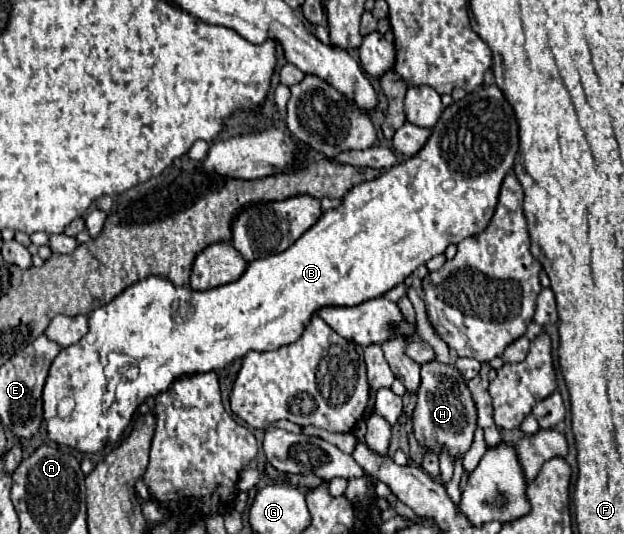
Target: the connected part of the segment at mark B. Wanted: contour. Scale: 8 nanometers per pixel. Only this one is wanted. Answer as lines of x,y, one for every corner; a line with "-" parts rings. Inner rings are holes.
496,85
482,87
444,109
440,121
432,129
432,137
418,155
390,167
372,181
352,187
338,209
326,211
318,223
286,251
252,261
238,281
208,291
194,291
192,287
180,285
178,293
170,279
158,275
130,285
122,295
92,311
88,315
88,333
76,345
62,349
52,361
42,393
44,421
50,439
82,453
102,451
122,437
134,411
148,397
166,393
176,379
220,371
236,359
242,359
250,349
274,351
290,345
302,337
306,325
322,307
354,307
368,299
382,297
434,255
444,253
450,243
460,243
464,237
486,229
494,215
502,179
514,165
516,151
518,123
510,103
-
112,351
134,357
138,361
140,375
138,379
126,381
126,389
118,391
114,409
104,415
104,367
108,363
108,353
-
64,397
72,397
76,401
76,407
68,417
58,415
58,403

